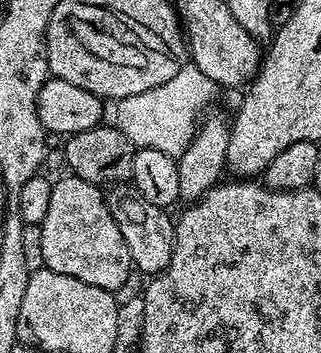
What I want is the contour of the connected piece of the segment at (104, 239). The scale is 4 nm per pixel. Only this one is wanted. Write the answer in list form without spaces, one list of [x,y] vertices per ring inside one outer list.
[[[72,173],[66,176],[66,179],[58,178],[54,182],[47,217],[43,217],[39,224],[45,266],[55,273],[67,273],[67,277],[79,277],[79,281],[87,281],[87,285],[99,285],[99,289],[120,292],[131,272],[123,233],[119,233],[119,225],[115,225],[115,217],[111,217],[102,188]]]

